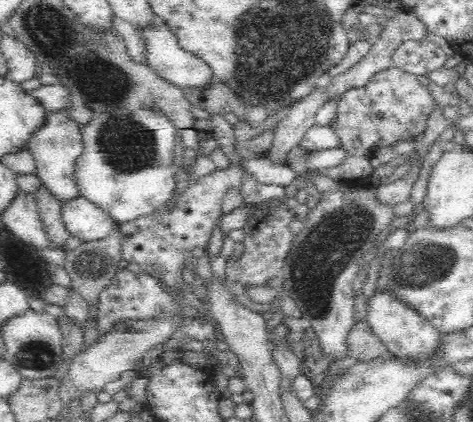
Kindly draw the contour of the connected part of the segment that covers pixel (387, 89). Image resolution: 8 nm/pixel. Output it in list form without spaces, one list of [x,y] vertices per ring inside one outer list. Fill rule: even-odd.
[[[389,66],[370,81],[366,88],[355,89],[341,97],[335,120],[329,125],[341,138],[348,158],[339,166],[326,170],[319,161],[317,168],[335,181],[340,178],[363,178],[373,173],[371,157],[379,147],[399,141],[415,141],[427,129],[429,114],[437,107],[432,95],[415,76]]]

